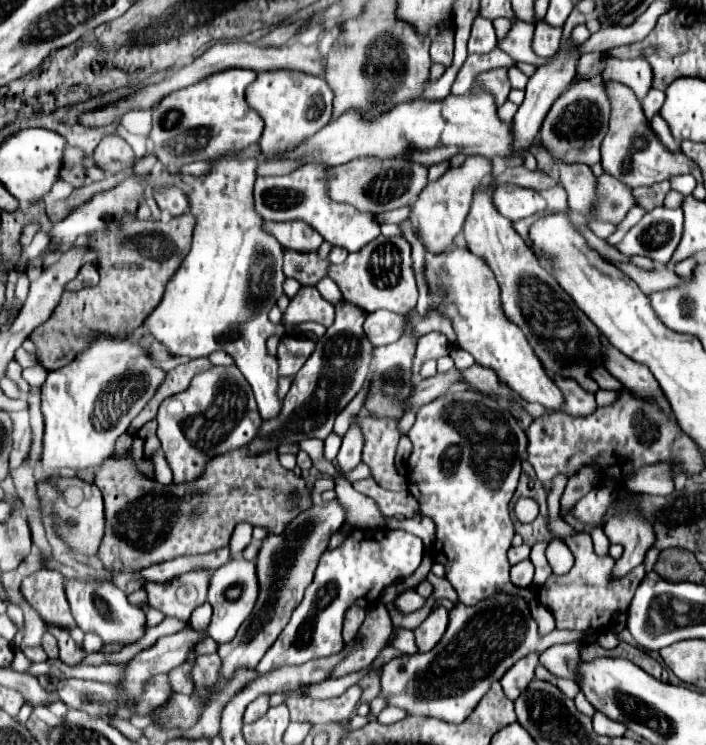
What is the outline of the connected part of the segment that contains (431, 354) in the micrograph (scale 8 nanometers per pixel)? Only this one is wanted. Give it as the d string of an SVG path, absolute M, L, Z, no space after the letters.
M430 332L426 336L422 336L418 340L418 350L416 350L416 358L414 358L414 376L420 370L420 364L424 360L438 360L444 356L448 356L451 352L451 345L446 340L444 334L440 332Z

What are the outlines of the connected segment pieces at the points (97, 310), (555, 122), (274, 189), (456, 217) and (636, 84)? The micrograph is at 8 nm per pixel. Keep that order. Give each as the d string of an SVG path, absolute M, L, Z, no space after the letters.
M190 210L178 218L172 218L168 224L162 224L156 220L140 220L138 216L134 216L134 218L126 218L124 224L116 230L98 232L96 236L92 236L92 248L98 254L100 282L98 286L84 288L78 292L64 292L52 316L30 334L30 340L36 344L36 354L40 364L46 370L56 370L70 364L80 350L88 348L96 332L120 334L120 336L132 334L148 318L148 314L160 304L166 284L170 282L170 278L176 274L182 260L190 252L195 224L195 218Z
M588 80L574 82L550 108L540 130L540 142L550 152L554 160L564 164L596 164L600 162L600 144L608 130L610 104L602 84L592 84Z
M308 164L286 176L256 178L254 184L254 210L264 220L304 220L332 246L346 248L348 252L362 250L368 242L378 238L380 224L368 212L358 212L348 204L338 204L326 194L326 166Z
M470 156L460 168L448 170L440 180L430 182L412 204L412 220L416 222L418 236L426 246L428 254L442 254L446 252L456 234L462 230L462 224L468 214L468 204L472 202L474 188L492 172L492 164L482 156Z
M608 58L604 76L622 82L628 86L638 100L644 100L644 94L652 88L652 68L646 58L634 58L634 60L620 60L620 58Z

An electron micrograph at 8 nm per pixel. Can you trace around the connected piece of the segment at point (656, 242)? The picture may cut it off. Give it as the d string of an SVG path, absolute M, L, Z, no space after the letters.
M660 206L650 210L640 224L628 230L622 242L616 246L624 256L642 254L652 258L656 264L666 264L682 236L684 212Z

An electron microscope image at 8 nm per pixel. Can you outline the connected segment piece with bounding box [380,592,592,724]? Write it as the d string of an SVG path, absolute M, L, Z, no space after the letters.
M492 594L476 606L458 602L450 610L448 630L430 652L404 654L384 664L380 674L380 696L388 706L402 708L408 716L440 718L450 724L460 724L472 714L480 698L488 692L490 684L500 680L502 674L520 658L562 642L588 640L592 632L578 634L574 630L552 630L540 636L538 624L530 614L528 602L514 594Z

